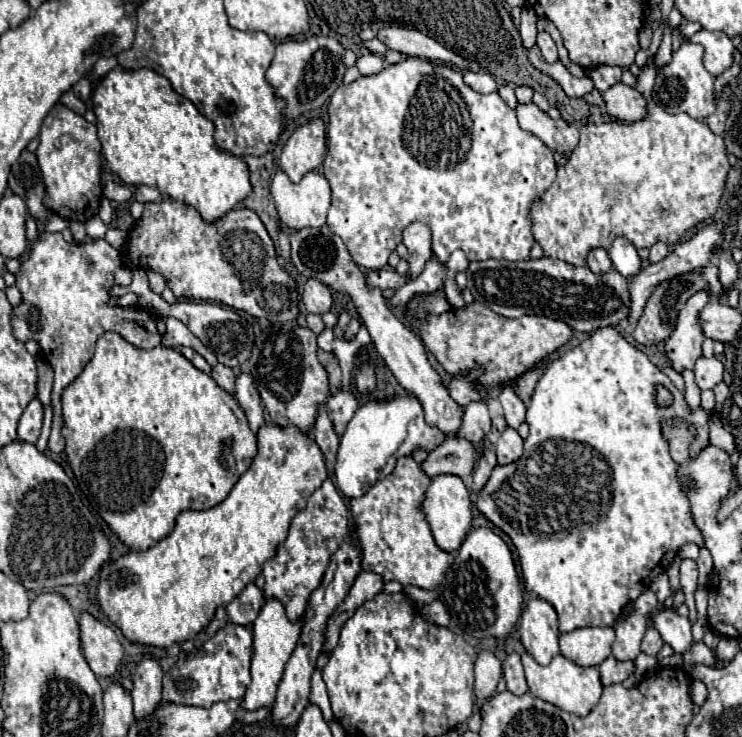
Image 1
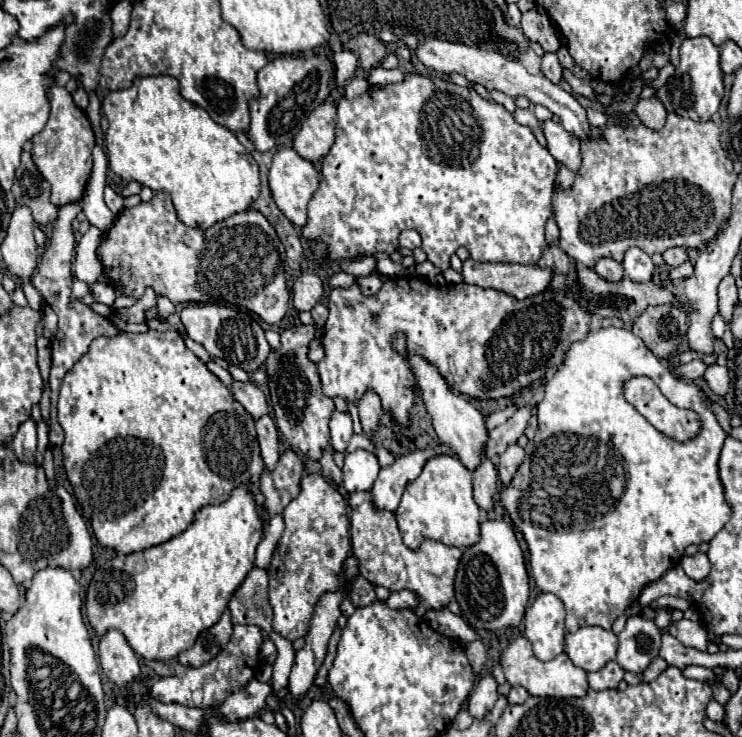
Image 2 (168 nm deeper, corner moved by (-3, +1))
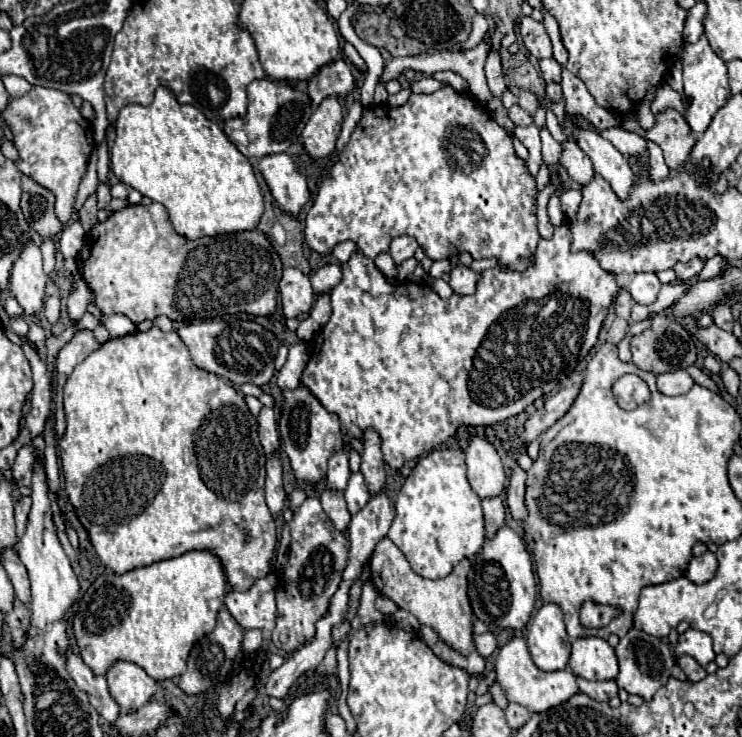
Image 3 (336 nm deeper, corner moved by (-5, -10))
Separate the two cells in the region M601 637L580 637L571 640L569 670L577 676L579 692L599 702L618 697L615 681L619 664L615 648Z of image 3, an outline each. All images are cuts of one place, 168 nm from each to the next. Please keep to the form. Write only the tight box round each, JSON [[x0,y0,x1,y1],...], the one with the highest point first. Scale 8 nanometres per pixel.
[[569,637,619,681],[577,677,619,702]]

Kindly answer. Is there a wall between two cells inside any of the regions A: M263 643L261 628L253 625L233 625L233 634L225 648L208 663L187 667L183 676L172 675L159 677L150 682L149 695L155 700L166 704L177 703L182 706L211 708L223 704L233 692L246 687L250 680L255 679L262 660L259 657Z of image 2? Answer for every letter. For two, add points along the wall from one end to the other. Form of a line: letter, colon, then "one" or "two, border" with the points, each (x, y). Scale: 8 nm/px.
A: one

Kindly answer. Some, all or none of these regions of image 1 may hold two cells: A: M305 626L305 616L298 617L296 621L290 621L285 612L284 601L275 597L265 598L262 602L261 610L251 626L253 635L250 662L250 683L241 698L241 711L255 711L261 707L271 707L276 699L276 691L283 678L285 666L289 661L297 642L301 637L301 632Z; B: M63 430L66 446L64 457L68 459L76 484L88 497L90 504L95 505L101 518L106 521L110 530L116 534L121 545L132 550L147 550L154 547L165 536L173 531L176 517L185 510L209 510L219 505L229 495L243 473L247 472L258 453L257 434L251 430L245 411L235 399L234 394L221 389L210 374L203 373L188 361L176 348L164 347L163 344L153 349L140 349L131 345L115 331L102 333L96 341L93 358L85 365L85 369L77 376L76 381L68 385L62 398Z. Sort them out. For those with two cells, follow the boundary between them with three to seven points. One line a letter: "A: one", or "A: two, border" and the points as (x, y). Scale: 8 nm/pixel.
A: one
B: one

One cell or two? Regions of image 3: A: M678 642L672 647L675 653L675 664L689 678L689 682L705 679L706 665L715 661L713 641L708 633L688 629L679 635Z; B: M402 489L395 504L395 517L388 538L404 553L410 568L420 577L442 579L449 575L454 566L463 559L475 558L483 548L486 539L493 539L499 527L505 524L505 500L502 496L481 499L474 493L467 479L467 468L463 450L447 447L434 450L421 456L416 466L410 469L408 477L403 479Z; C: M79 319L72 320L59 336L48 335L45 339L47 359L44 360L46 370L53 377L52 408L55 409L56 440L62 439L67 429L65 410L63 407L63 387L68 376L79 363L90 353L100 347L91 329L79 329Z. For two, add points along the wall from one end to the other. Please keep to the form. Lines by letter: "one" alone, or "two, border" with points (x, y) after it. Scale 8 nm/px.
A: two, border (675, 656), (687, 654), (704, 668)
B: two, border (481, 499), (480, 505), (484, 523), (484, 536), (486, 538)
C: two, border (78, 330), (56, 354), (53, 376)

